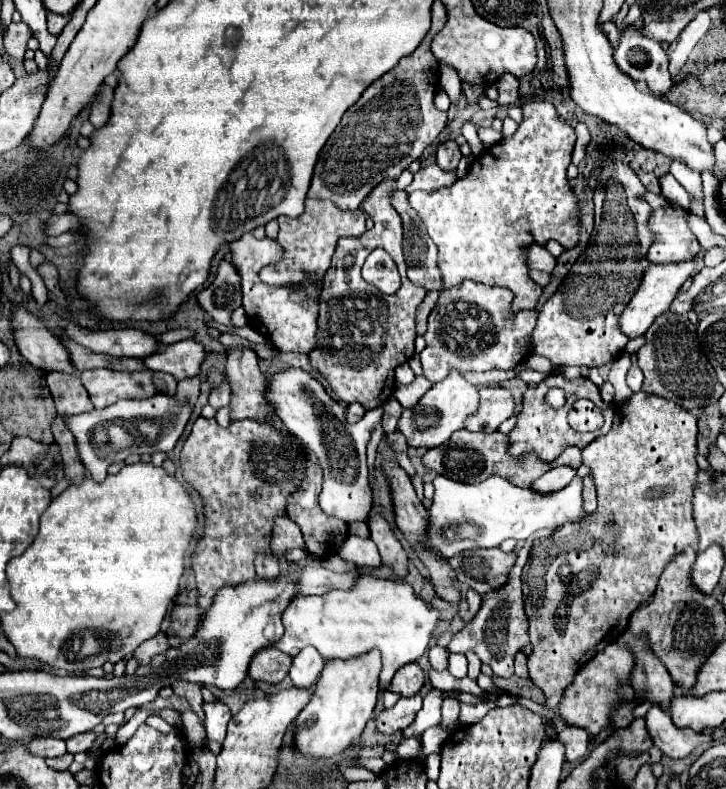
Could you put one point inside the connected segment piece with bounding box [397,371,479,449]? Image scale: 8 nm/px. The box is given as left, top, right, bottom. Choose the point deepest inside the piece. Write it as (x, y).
(441, 411)

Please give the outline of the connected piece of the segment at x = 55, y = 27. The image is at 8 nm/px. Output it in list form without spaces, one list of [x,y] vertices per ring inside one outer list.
[[[49,13],[49,15],[47,15],[47,27],[49,27],[49,33],[53,33],[55,37],[61,35],[63,27],[67,25],[67,21],[69,21],[67,15],[53,15],[53,13]]]

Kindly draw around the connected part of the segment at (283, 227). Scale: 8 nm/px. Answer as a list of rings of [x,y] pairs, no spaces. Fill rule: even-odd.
[[[317,199],[305,201],[305,213],[301,217],[289,219],[281,215],[277,221],[279,221],[277,243],[283,249],[283,259],[261,269],[261,281],[271,287],[301,287],[307,281],[313,285],[321,285],[329,269],[337,241],[341,237],[359,237],[367,230],[365,215],[360,209],[341,211],[331,201],[317,201]]]

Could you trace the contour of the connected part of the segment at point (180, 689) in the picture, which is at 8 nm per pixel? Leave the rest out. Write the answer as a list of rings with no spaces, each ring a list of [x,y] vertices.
[[[177,681],[177,685],[173,687],[173,693],[175,693],[177,697],[187,699],[187,703],[191,705],[191,709],[193,709],[193,711],[199,715],[201,723],[205,721],[203,707],[201,707],[201,703],[203,703],[203,697],[201,697],[201,685],[197,685],[197,683],[185,683],[185,681]]]

